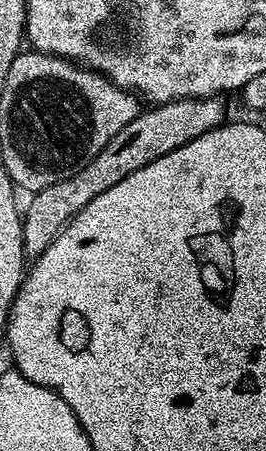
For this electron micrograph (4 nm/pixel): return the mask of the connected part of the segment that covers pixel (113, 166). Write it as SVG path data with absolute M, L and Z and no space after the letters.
M219 96L195 97L171 101L165 105L152 105L148 110L137 112L135 119L126 123L86 167L74 171L70 179L62 179L58 183L50 183L42 191L31 194L32 201L22 213L24 222L24 256L35 259L50 247L57 235L68 226L74 215L90 203L90 199L98 199L102 191L110 191L114 183L122 183L126 175L138 171L138 167L146 167L146 163L154 163L154 159L162 159L170 151L190 143L190 139L198 139L198 135L206 135L206 131L218 129L225 124L224 105Z

